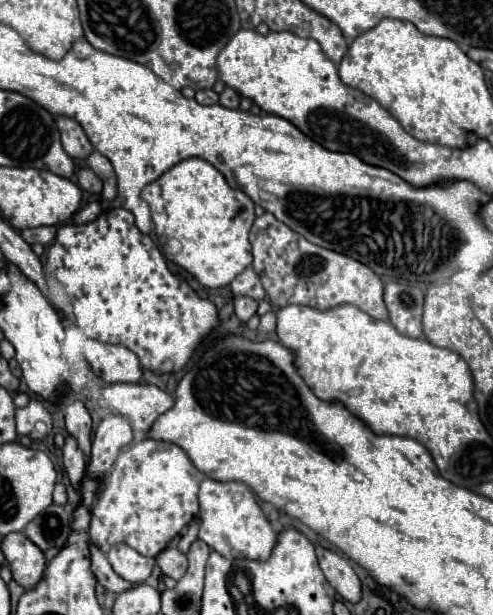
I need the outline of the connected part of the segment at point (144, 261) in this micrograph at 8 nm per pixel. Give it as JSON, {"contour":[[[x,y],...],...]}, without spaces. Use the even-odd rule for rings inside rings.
{"contour":[[[111,208],[87,224],[61,226],[57,230],[53,246],[47,252],[47,258],[49,262],[45,264],[45,272],[55,276],[63,284],[65,292],[71,296],[77,316],[77,320],[69,320],[61,311],[55,309],[65,330],[63,356],[71,364],[70,386],[73,383],[74,386],[90,384],[91,380],[98,378],[86,361],[87,356],[83,350],[89,340],[127,346],[139,356],[145,370],[175,372],[187,364],[201,338],[205,338],[217,324],[217,308],[209,300],[199,298],[184,279],[167,268],[167,262],[159,252],[157,244],[151,240],[149,234],[143,234],[135,226],[135,216],[125,208]]]}

